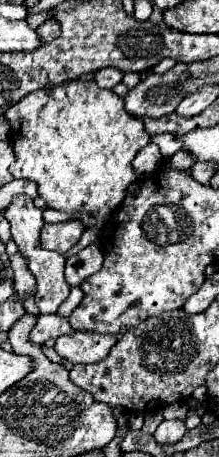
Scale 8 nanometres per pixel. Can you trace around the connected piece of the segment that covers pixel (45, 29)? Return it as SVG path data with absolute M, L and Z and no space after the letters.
M49 18L45 24L41 24L37 28L37 34L41 36L43 42L53 42L61 34L61 26L59 26L59 22L55 22L55 18Z

